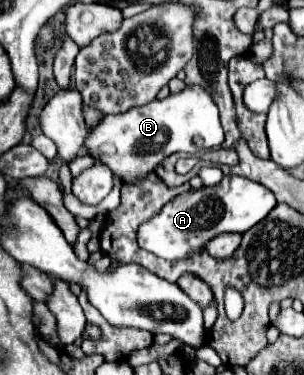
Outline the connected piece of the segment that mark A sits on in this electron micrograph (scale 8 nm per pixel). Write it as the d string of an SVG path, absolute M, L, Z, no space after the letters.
M227 174L217 186L189 190L169 200L161 208L161 212L157 212L153 218L139 226L139 242L141 248L153 252L159 258L171 262L187 260L189 254L205 248L205 244L219 234L247 232L257 222L261 222L275 204L277 200L273 198L273 192L265 186L259 186L257 182L235 174Z

